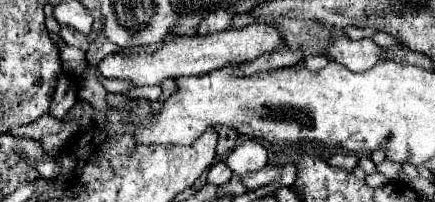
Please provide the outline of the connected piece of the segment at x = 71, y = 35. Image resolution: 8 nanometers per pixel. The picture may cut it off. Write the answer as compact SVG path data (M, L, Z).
M61 26L61 38L69 44L69 46L77 46L77 48L81 48L83 52L87 52L87 48L89 48L89 40L87 40L87 36L85 34L81 34L81 32L77 32L77 30L73 30L73 28L63 28Z

